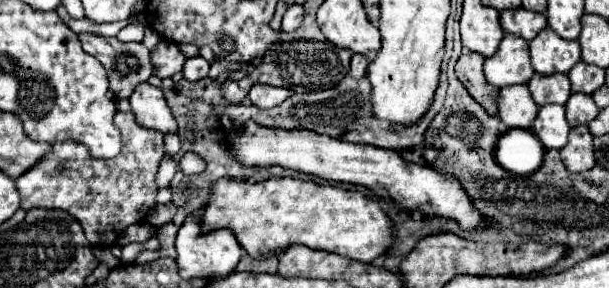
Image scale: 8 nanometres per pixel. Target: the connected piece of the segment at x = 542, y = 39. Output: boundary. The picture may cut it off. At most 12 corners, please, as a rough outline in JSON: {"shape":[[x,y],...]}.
{"shape":[[550,27],[530,41],[540,75],[568,73],[580,61],[580,43]]}

